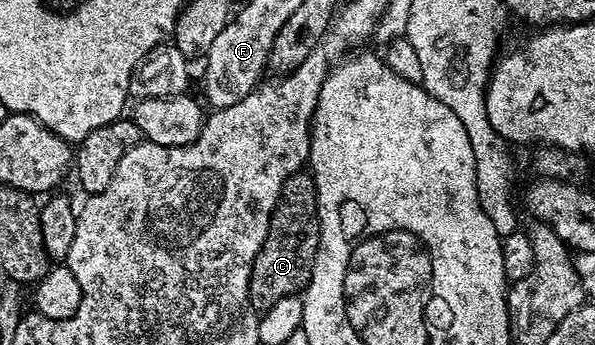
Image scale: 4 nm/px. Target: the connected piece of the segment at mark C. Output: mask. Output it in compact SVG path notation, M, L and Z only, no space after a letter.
M301 171L290 175L282 183L268 234L252 264L248 284L249 305L258 311L265 311L274 307L280 299L295 297L307 289L319 246L320 220L316 218L316 184L311 172Z

